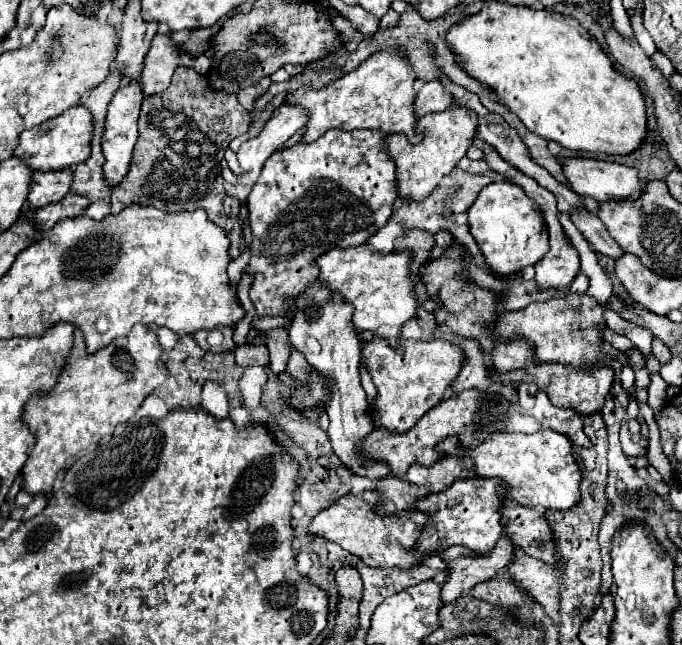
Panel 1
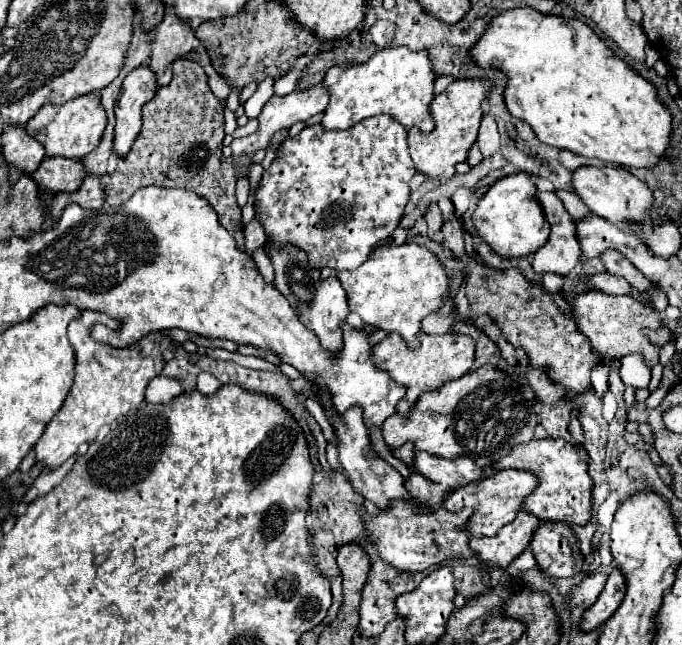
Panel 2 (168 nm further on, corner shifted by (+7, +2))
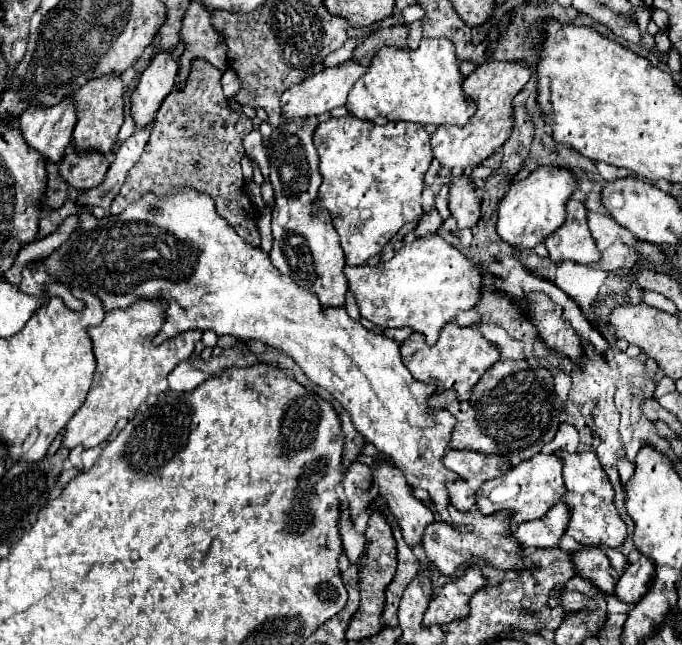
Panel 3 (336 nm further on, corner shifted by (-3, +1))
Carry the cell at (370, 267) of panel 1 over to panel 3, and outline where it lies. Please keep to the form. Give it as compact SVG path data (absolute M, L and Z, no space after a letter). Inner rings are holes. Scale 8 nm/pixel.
M437 234L403 244L403 248L383 264L347 266L345 276L363 318L381 328L407 326L423 334L427 346L437 342L439 330L451 322L459 310L469 310L477 304L481 288L479 268Z

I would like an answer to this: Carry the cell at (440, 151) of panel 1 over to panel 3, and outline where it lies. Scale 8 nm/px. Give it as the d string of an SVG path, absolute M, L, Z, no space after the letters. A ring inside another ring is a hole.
M491 62L471 72L471 76L467 76L463 82L463 94L471 102L475 102L477 112L469 118L469 122L463 128L443 126L435 130L435 134L431 136L431 150L433 156L439 160L439 164L451 170L475 168L497 148L501 148L501 144L509 138L513 126L511 100L527 84L529 76L531 76L529 68L521 62Z

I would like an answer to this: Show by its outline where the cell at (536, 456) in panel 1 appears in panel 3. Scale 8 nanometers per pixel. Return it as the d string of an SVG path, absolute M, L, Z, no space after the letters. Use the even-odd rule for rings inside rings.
M557 450L553 454L561 458L563 462L563 478L565 478L565 488L567 488L567 492L563 494L563 502L567 502L567 508L569 508L569 524L565 532L583 546L603 544L609 548L619 548L625 540L627 526L615 510L613 488L611 488L607 474L603 474L603 468L599 466L597 456L593 452L569 454L563 450Z

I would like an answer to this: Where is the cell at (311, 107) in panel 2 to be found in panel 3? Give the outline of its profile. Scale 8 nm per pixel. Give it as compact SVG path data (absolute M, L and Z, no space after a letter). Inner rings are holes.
M343 62L335 68L327 68L321 70L319 74L303 80L301 84L291 86L283 96L281 96L281 110L283 110L283 124L287 122L295 122L301 118L309 118L309 116L319 116L323 112L329 112L335 106L345 106L347 102L347 94L351 90L351 86L359 80L359 76L363 76L363 66L359 66L357 62Z

